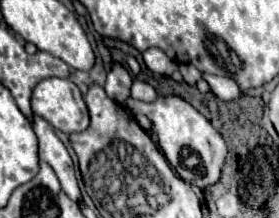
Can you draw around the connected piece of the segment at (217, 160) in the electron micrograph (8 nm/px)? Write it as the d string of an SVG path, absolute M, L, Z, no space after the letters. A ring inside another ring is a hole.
M159 95L155 101L151 103L145 103L145 101L137 101L137 99L127 99L123 103L131 113L143 113L151 119L153 123L153 129L157 133L157 143L159 143L159 149L163 151L163 155L167 157L167 161L171 163L171 167L177 171L177 175L183 179L183 181L191 181L195 185L199 185L201 189L205 189L207 185L215 183L221 175L221 167L223 167L223 161L225 161L225 155L227 155L227 147L225 147L225 141L223 137L217 133L217 129L189 103L185 101L183 97L179 95ZM191 155L197 157L197 167L189 167L185 163L185 159L189 159Z

